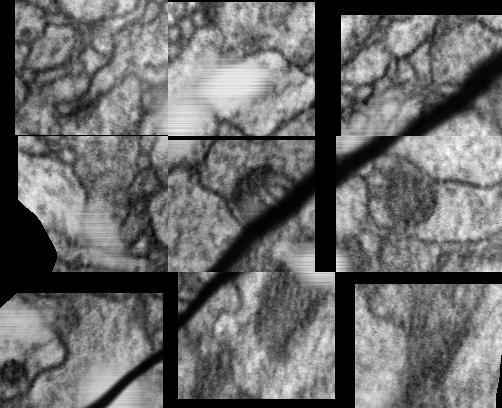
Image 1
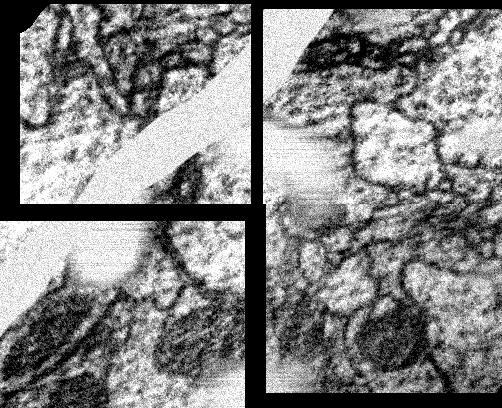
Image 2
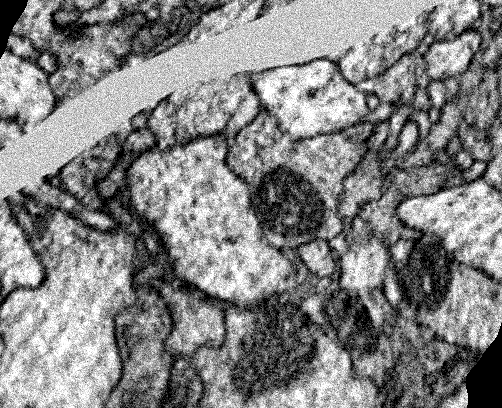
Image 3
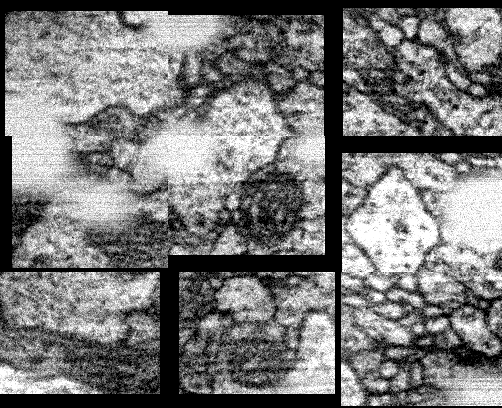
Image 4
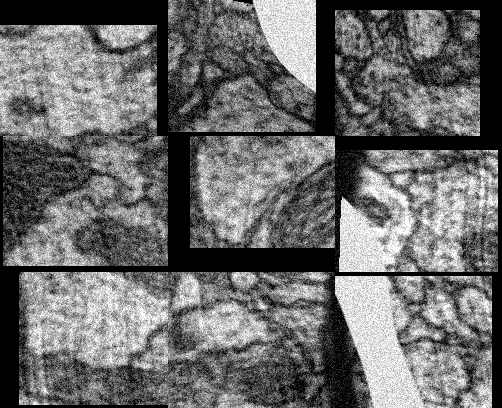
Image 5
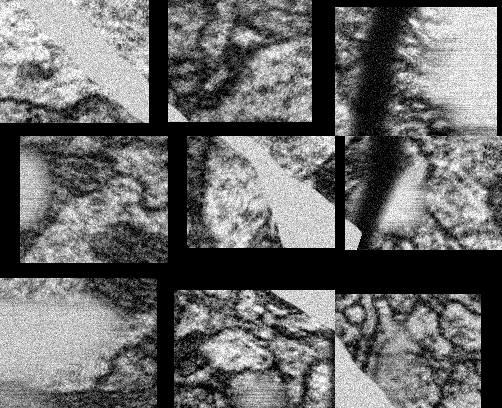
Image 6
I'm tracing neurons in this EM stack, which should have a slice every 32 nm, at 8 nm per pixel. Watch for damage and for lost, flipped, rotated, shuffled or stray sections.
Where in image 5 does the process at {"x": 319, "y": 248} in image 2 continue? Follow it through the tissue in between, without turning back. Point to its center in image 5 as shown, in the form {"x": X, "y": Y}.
{"x": 244, "y": 277}

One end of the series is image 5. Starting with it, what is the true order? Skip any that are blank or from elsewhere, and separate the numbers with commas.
5, 6, 1, 4, 3, 2

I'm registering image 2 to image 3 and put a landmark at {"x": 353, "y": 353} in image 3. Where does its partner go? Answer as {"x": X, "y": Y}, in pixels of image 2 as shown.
{"x": 286, "y": 355}

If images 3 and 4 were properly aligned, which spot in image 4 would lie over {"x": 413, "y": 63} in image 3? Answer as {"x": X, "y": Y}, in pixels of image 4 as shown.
{"x": 459, "y": 297}

